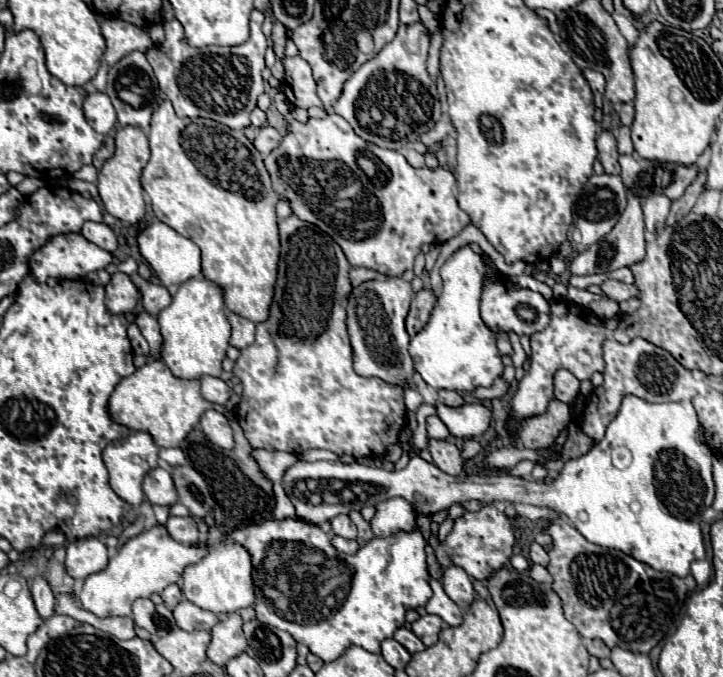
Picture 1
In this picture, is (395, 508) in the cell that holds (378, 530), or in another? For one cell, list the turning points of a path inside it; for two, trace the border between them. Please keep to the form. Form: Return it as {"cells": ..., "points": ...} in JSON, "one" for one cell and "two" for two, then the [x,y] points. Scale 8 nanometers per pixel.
{"cells":"one","points":[[376,529]]}

